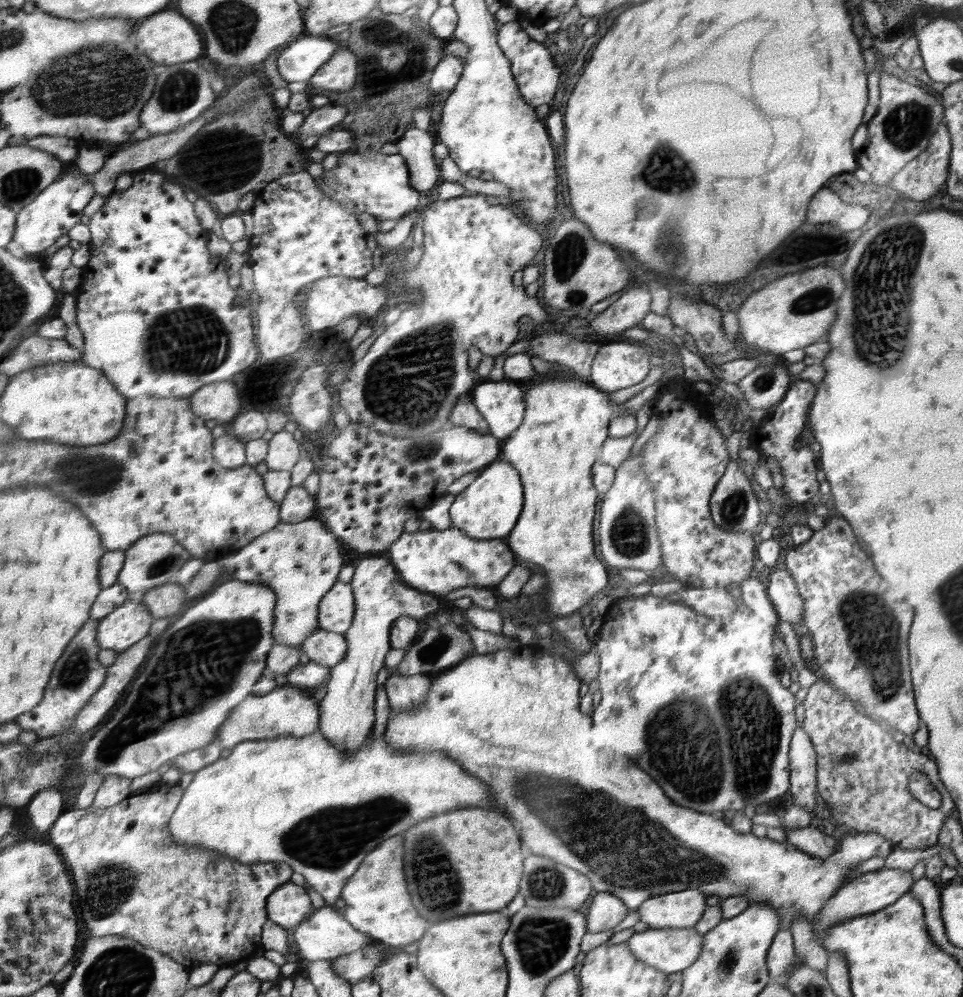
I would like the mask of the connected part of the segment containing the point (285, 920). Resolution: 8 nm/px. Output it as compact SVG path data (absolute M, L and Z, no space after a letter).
M290 881L284 887L278 887L268 898L269 921L288 929L308 918L312 914L312 908L305 886L296 886Z

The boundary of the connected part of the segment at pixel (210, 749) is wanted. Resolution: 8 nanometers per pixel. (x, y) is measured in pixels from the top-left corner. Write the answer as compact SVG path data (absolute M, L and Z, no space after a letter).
M277 686L266 695L251 694L229 715L229 718L217 731L217 736L212 743L205 747L197 748L194 752L186 752L178 756L173 764L186 772L198 772L208 764L216 763L222 750L230 750L236 744L249 740L278 738L279 736L308 736L319 730L320 703L313 697L313 691L296 686Z

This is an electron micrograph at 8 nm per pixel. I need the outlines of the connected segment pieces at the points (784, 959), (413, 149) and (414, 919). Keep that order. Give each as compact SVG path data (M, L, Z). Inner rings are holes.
M781 929L774 935L766 957L767 969L771 981L778 981L779 976L791 967L795 961L795 948L791 929Z
M418 128L407 130L396 141L398 153L408 162L412 173L412 187L425 195L440 178L439 164L433 154L434 145L430 133Z
M403 834L393 836L365 856L364 862L358 867L356 874L345 884L338 908L336 908L354 928L368 934L376 942L386 943L393 947L405 947L416 943L423 937L422 934L426 930L426 919L418 914L417 908L413 905L413 899L408 889L408 881L405 879L404 838Z

